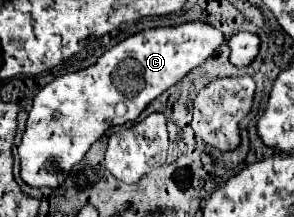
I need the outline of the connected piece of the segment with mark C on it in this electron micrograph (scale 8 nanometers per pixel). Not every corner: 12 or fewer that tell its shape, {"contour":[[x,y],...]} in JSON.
{"contour":[[141,30],[35,98],[21,178],[57,188],[225,36]]}

